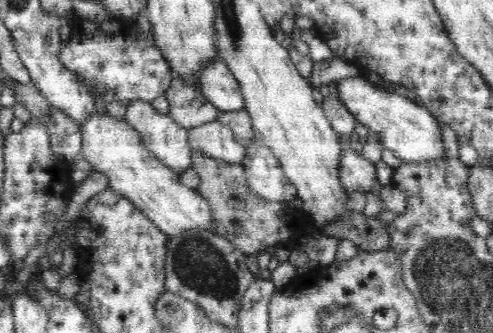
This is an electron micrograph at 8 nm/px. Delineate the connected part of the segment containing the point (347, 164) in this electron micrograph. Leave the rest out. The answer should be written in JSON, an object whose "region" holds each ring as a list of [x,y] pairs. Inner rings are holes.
{"region":[[[349,147],[341,153],[339,178],[341,178],[341,186],[346,191],[369,193],[369,191],[376,191],[378,186],[375,164]]]}

